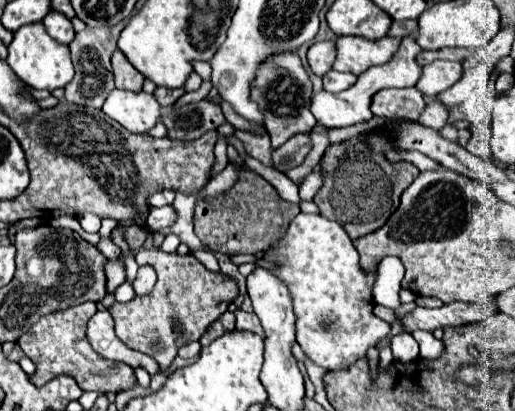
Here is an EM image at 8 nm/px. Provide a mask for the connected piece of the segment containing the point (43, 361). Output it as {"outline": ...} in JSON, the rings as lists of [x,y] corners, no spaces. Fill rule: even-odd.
{"outline":[[[84,302],[68,310],[58,310],[42,316],[26,334],[20,336],[18,340],[20,348],[36,364],[36,372],[30,376],[32,384],[44,386],[48,380],[66,374],[72,376],[82,390],[96,390],[100,394],[108,394],[108,392],[118,394],[136,386],[134,370],[128,364],[106,360],[88,344],[86,322],[94,316],[94,312],[96,312],[94,302]]]}

